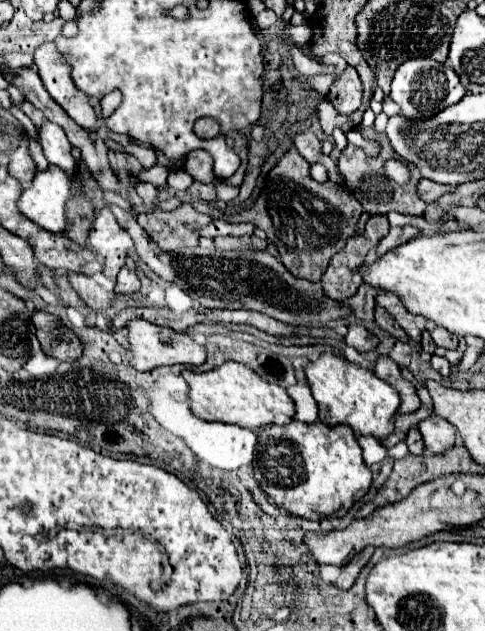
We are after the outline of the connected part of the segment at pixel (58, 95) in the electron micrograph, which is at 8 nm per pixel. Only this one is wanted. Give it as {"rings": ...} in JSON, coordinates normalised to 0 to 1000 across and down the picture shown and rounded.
{"rings":[[[95,67],[74,79],[74,108],[99,149],[132,171],[132,177],[169,203],[190,206],[198,197],[198,177],[186,168],[181,152],[153,136],[140,98],[124,82],[115,86],[111,67]]]}

